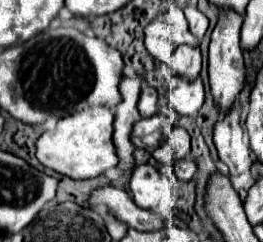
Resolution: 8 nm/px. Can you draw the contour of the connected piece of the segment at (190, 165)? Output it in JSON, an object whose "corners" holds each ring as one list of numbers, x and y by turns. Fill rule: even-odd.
{"corners":[[184,158,182,162,174,162,174,172,176,172,178,180,188,182,188,180,192,180,192,176,196,172,196,164,192,158]]}

